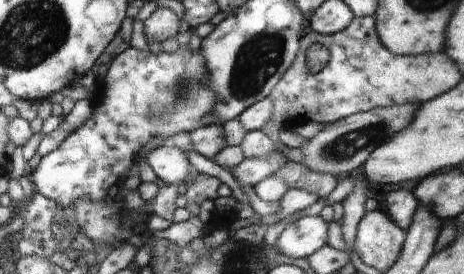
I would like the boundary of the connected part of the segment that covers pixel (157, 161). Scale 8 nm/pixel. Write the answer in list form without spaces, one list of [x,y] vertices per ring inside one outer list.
[[[161,146],[151,151],[146,157],[146,161],[165,186],[184,184],[189,167],[192,166],[185,151],[175,146]]]

